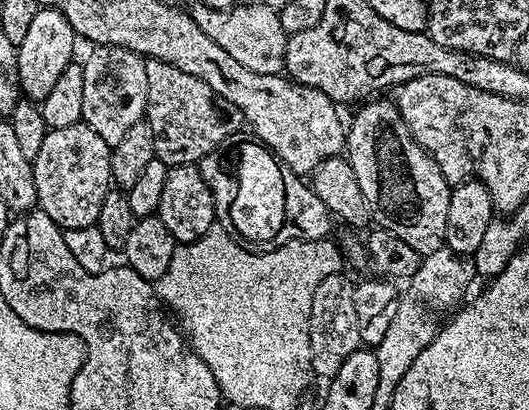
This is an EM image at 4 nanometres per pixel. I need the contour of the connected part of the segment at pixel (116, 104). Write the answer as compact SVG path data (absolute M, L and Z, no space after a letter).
M99 45L89 50L86 61L81 62L84 71L84 111L82 121L104 143L113 147L124 139L132 125L146 116L148 99L148 71L146 58L119 45Z

